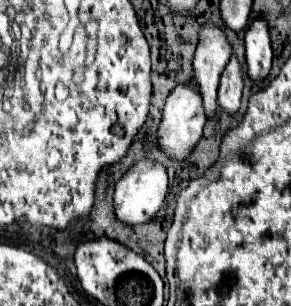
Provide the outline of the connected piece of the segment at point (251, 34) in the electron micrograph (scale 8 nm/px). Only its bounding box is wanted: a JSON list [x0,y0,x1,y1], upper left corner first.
[245,16,271,80]

